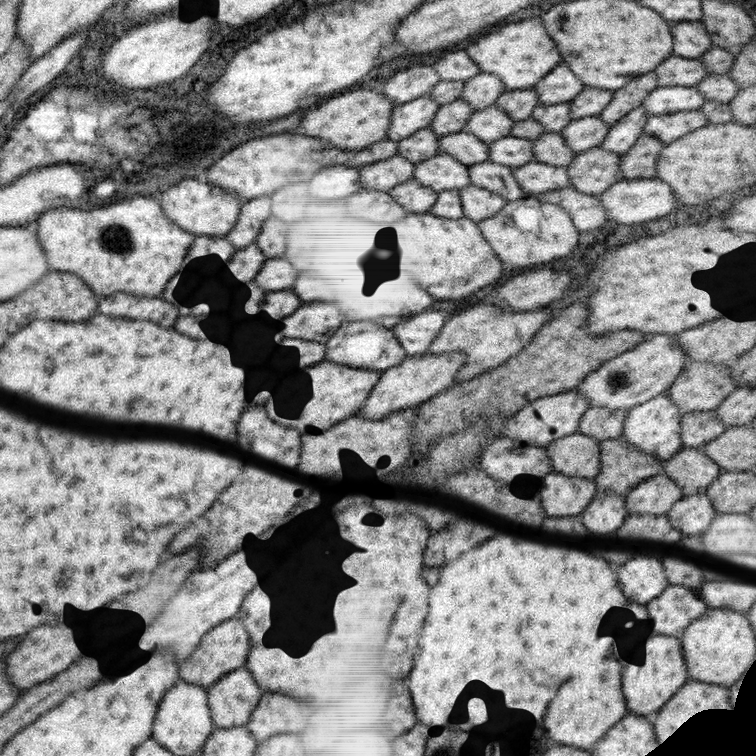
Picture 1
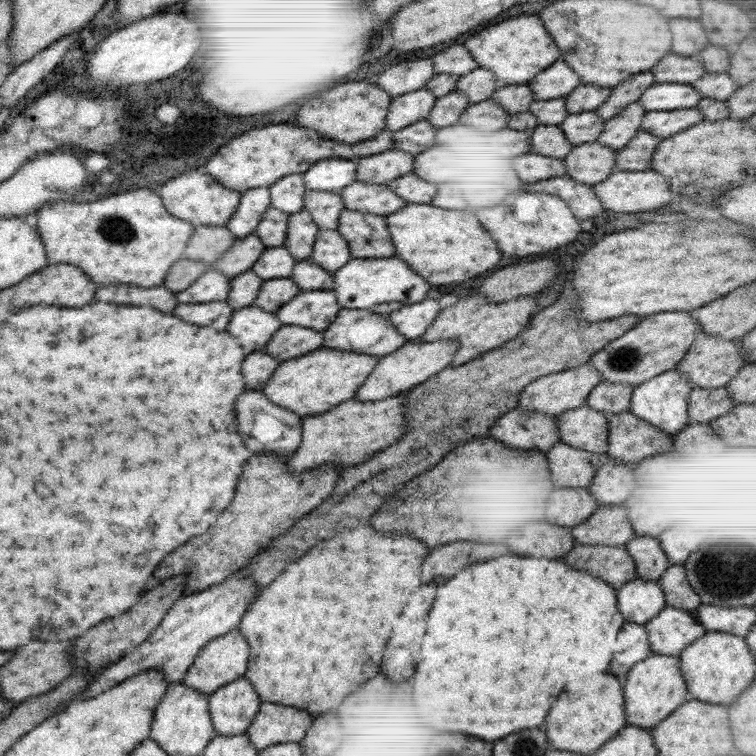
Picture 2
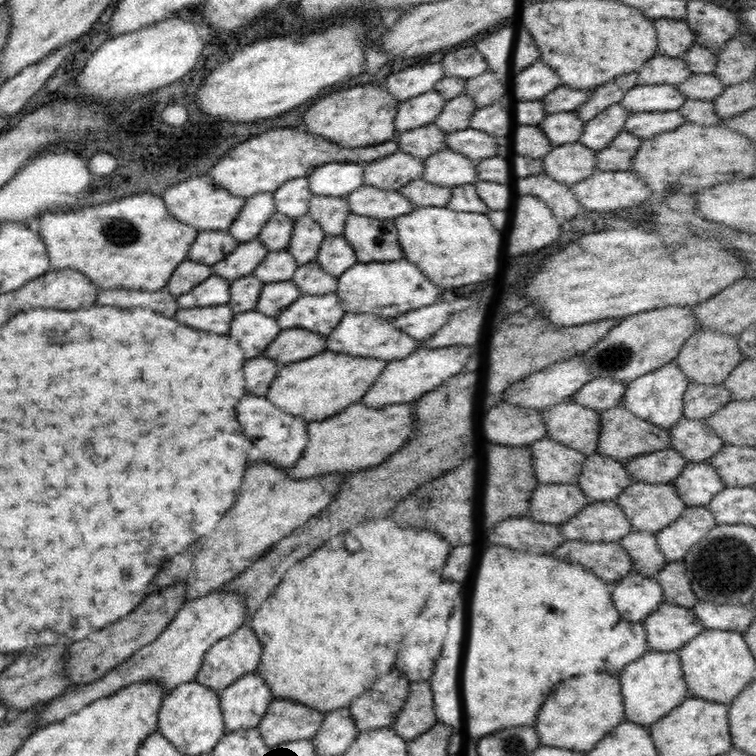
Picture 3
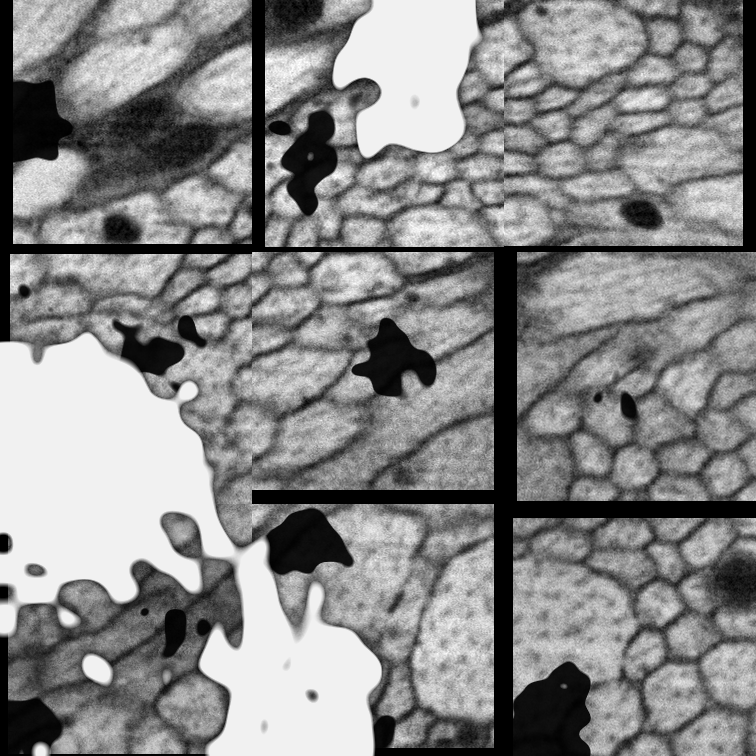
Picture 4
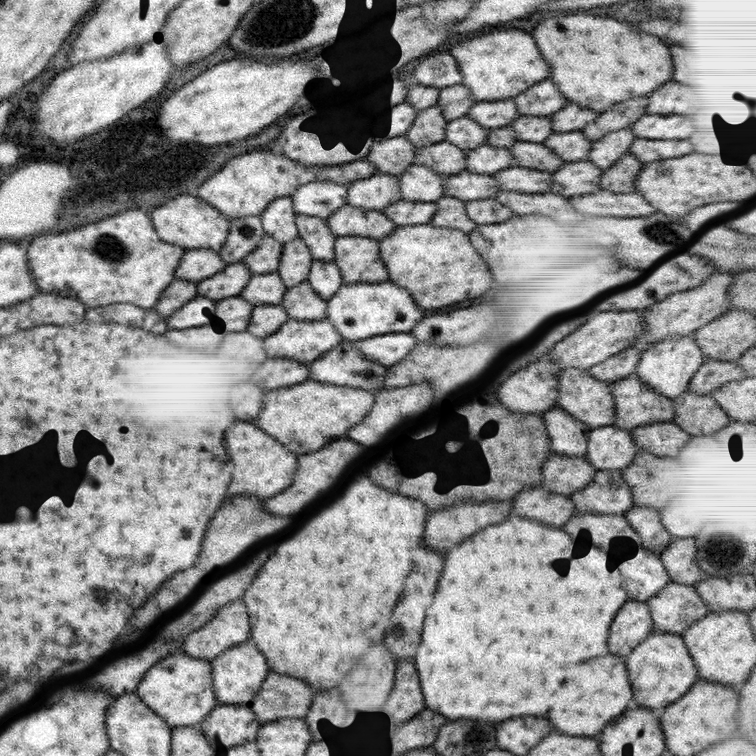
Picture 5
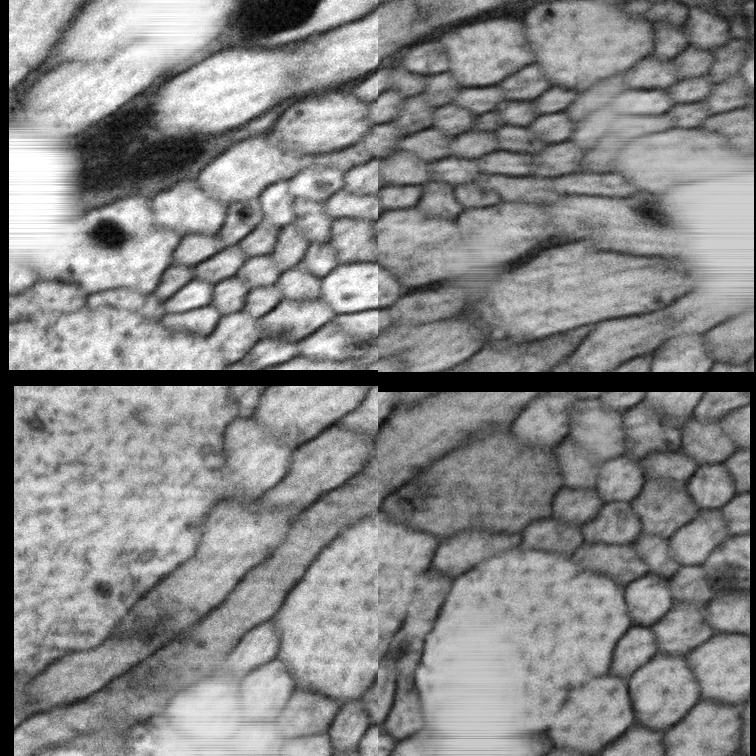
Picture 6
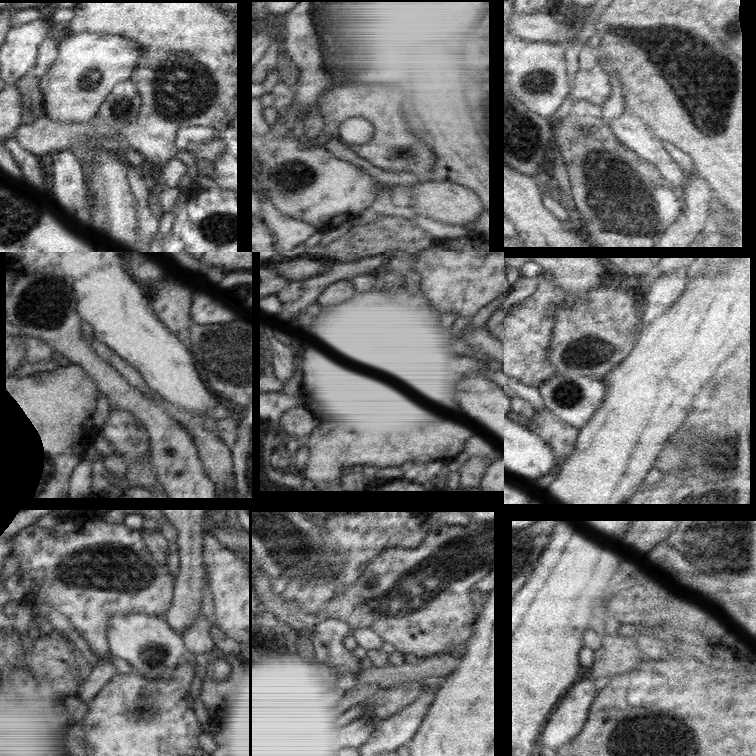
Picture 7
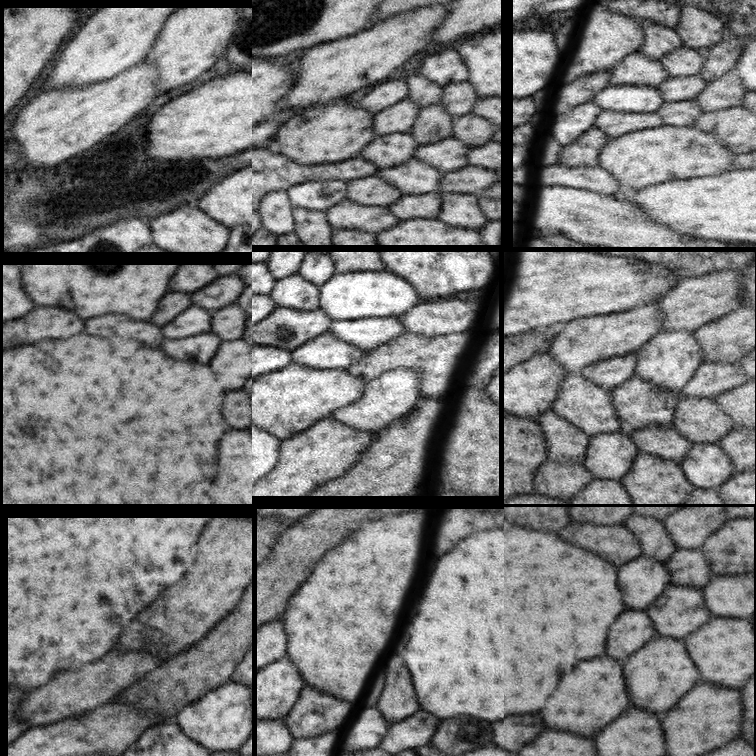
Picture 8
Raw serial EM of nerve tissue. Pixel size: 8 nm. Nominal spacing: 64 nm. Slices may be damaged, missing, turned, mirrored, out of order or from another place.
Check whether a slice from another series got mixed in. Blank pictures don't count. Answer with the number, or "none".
7

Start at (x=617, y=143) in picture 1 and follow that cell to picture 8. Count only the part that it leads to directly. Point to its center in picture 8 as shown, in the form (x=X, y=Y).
(x=568, y=126)

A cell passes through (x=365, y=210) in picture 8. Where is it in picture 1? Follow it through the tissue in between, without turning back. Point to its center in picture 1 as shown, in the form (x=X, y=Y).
(x=374, y=206)

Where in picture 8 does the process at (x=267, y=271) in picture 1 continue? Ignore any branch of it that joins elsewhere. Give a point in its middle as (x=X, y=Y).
(x=253, y=278)

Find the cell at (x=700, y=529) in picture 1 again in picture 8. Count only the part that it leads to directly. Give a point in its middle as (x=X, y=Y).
(x=707, y=466)

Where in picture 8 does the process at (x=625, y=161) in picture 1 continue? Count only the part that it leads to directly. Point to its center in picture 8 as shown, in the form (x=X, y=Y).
(x=584, y=153)

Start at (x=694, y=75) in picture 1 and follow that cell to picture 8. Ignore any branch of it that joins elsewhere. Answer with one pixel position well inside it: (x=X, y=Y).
(x=636, y=70)

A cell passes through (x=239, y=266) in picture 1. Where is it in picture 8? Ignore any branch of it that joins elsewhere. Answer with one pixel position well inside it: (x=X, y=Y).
(x=224, y=291)

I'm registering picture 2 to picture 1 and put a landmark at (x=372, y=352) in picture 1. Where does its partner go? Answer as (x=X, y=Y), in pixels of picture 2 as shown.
(x=376, y=335)

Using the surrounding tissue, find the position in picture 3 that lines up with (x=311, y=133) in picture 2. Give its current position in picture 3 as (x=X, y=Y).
(x=323, y=134)

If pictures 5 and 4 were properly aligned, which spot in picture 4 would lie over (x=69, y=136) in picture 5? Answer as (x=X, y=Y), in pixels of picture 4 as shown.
(x=77, y=122)

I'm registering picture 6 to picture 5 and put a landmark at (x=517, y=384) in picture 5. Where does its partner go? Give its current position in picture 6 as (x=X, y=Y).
(x=528, y=422)

